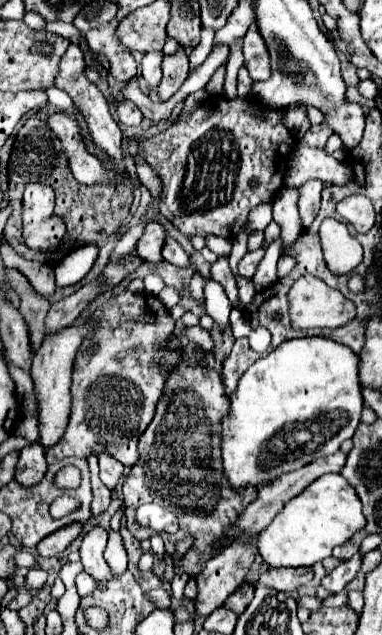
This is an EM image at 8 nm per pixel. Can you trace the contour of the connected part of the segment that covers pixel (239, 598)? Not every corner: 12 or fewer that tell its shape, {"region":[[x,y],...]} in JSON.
{"region":[[244,584],[228,596],[224,606],[236,614],[246,610],[254,586]]}

